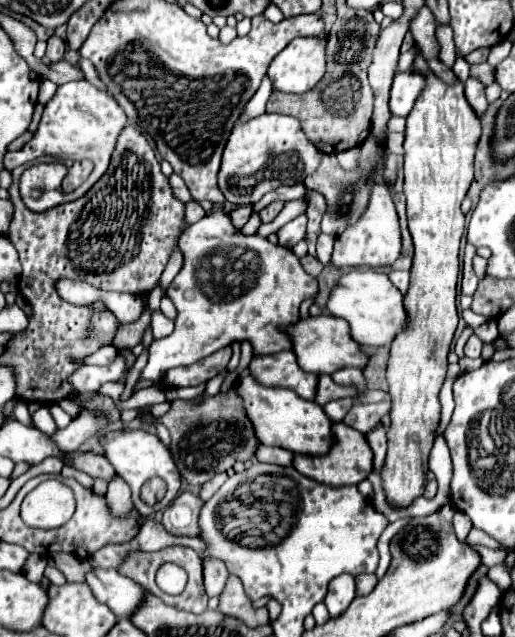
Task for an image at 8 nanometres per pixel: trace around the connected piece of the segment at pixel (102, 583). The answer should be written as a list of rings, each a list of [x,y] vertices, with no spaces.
[[[92,568],[86,572],[86,584],[92,588],[92,594],[98,602],[106,604],[118,618],[132,614],[140,600],[144,600],[144,590],[128,576],[122,576],[118,570]]]

